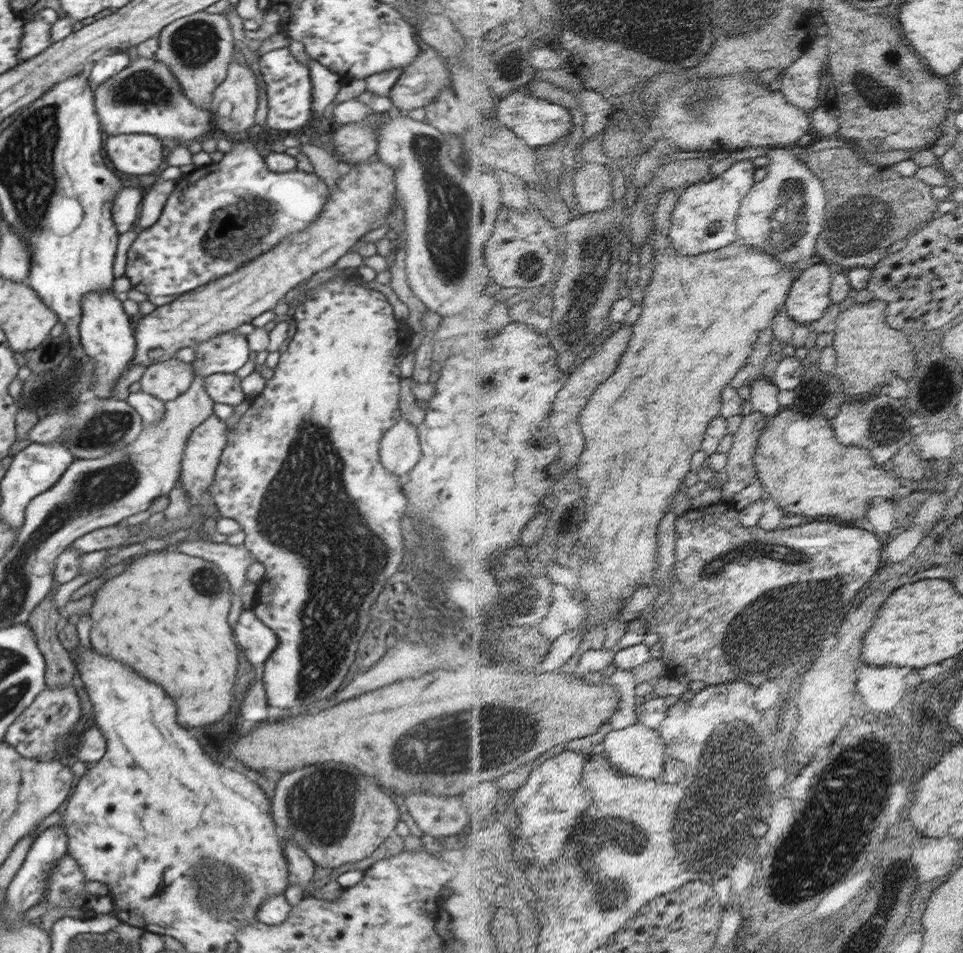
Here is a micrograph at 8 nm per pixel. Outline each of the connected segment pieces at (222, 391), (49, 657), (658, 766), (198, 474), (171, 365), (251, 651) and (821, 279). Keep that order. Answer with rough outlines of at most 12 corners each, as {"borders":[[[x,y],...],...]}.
{"borders":[[[235,373],[206,376],[204,390],[215,403],[235,407],[245,400]],[[61,584],[29,616],[45,656],[47,688],[72,686],[77,668],[55,630],[52,602]],[[646,724],[614,729],[606,753],[622,772],[666,773],[667,744]],[[214,414],[190,432],[180,482],[194,504],[213,483],[228,428]],[[173,358],[150,365],[141,391],[166,404],[186,393],[192,365]],[[253,608],[234,628],[238,644],[252,664],[274,652],[278,637]],[[805,267],[787,300],[798,324],[812,324],[833,304],[835,269]]]}

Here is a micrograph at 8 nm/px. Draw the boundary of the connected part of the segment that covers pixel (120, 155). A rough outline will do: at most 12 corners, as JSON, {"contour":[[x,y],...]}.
{"contour":[[110,135],[114,170],[152,174],[164,160],[154,135]]}

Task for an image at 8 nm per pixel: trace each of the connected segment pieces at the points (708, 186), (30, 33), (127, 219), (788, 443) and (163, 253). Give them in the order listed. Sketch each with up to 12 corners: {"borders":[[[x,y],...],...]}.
{"borders":[[[734,162],[692,184],[672,212],[671,239],[682,256],[738,241],[743,200],[756,164]],[[52,8],[25,23],[19,62],[38,56],[52,44]],[[136,188],[117,192],[113,221],[120,235],[134,228],[143,196]],[[784,409],[755,456],[787,512],[867,518],[902,481],[833,421]],[[249,141],[186,170],[127,252],[148,298],[232,274],[331,193]]]}

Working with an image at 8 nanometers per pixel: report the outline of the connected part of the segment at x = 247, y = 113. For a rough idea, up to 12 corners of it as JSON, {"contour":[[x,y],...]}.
{"contour":[[233,58],[213,92],[209,112],[218,133],[255,122],[258,85]]}

